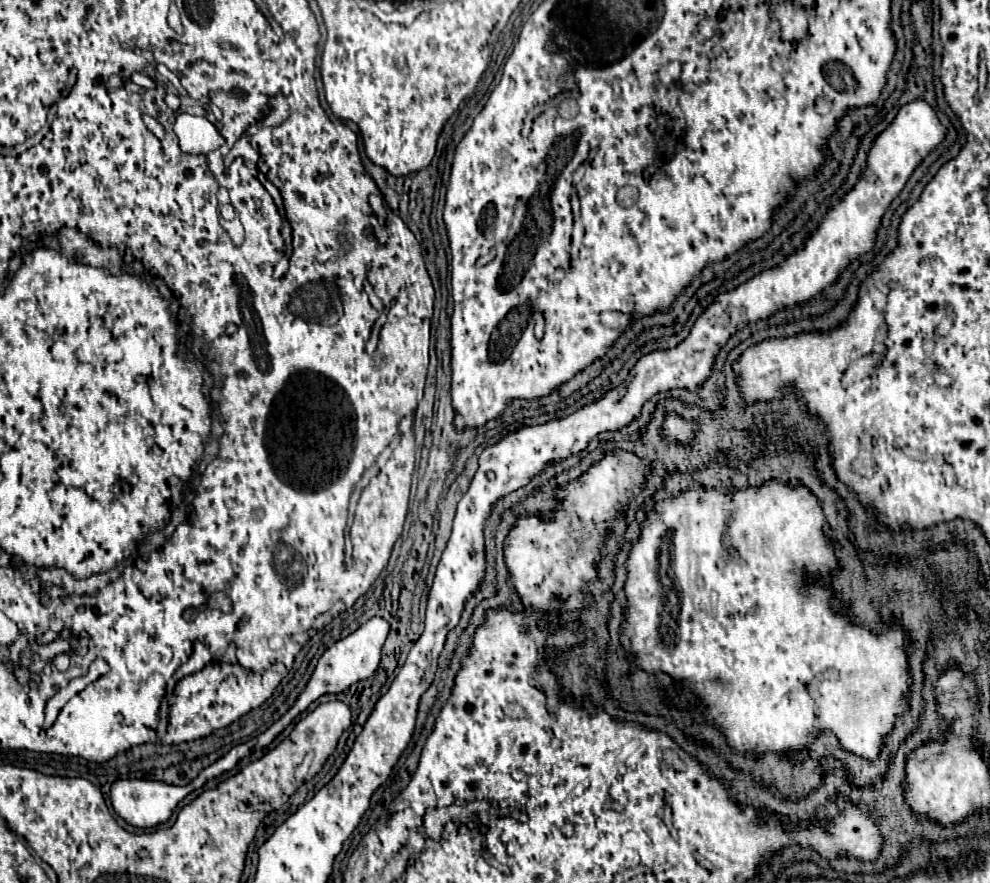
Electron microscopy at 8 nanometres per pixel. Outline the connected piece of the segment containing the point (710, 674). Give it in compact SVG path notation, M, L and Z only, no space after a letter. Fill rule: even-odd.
M764 483L760 489L736 491L730 499L718 489L706 491L704 487L698 485L674 499L660 501L654 505L654 513L644 521L642 537L636 545L632 545L630 557L626 561L628 581L624 585L624 591L628 597L628 621L622 625L624 647L628 647L630 643L628 651L632 655L638 655L638 665L642 669L664 671L674 679L682 681L684 697L690 697L690 695L702 697L708 705L706 709L708 719L724 729L728 745L734 747L738 753L754 753L754 751L766 753L766 751L786 751L786 749L802 751L802 747L812 741L816 731L828 729L840 739L840 743L848 751L858 753L866 759L876 759L882 737L892 729L896 715L904 707L904 697L910 689L910 679L908 679L906 657L902 649L902 633L892 629L892 633L876 637L870 631L848 623L846 617L836 615L826 591L816 587L804 587L800 583L802 573L826 573L828 569L834 567L832 547L822 533L822 525L824 525L824 515L822 515L820 503L804 487L792 489L788 485Z

